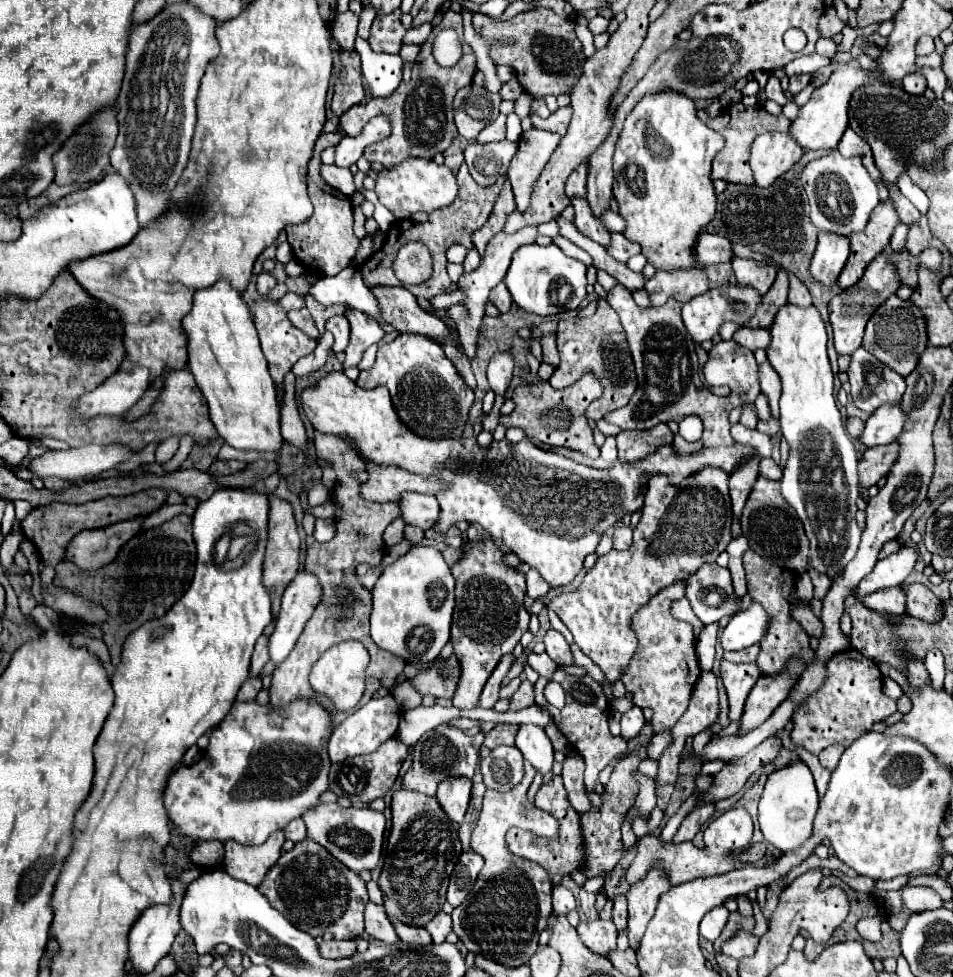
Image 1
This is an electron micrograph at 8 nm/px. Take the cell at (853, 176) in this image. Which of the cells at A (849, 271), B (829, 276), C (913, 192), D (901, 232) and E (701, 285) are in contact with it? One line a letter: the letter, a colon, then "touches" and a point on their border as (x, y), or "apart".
A: touches (867, 221)
B: touches (833, 233)
C: apart
D: apart
E: apart

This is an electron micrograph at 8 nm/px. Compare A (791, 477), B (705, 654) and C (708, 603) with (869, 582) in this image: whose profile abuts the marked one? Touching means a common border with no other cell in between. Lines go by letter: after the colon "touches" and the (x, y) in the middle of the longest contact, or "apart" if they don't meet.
A: apart
B: apart
C: apart

